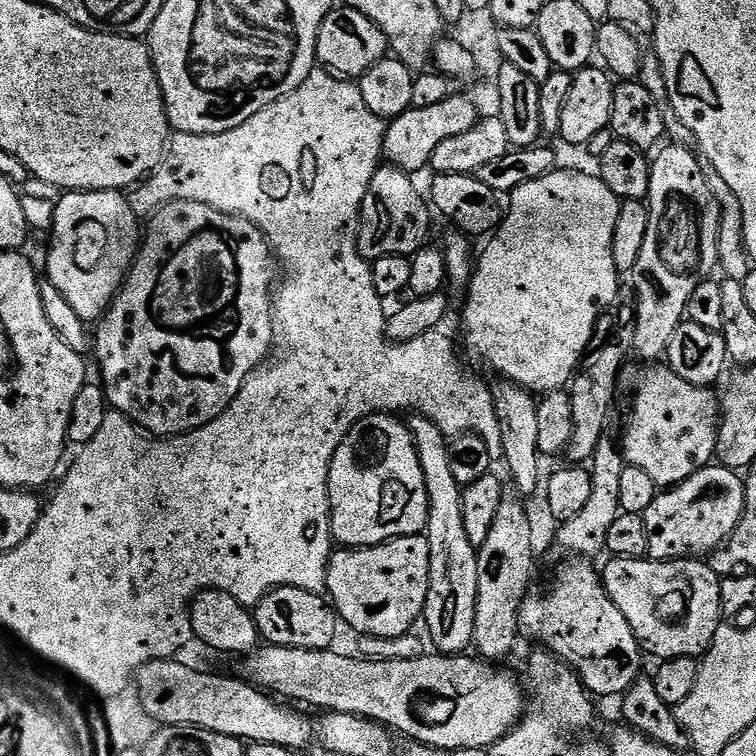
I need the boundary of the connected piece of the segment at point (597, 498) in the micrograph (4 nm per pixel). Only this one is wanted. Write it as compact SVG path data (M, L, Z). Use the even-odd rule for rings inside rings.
M611 438L598 442L590 461L592 485L590 486L590 499L578 515L563 521L556 532L556 544L562 551L568 552L572 558L596 558L596 555L607 549L606 534L610 534L610 526L614 526L614 518L620 516L620 503L618 502L618 485L622 479L622 470L626 467L623 451Z

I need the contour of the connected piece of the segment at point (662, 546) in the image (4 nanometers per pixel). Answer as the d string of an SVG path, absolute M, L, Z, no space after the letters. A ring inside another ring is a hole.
M716 462L707 468L698 470L686 482L677 484L675 488L661 491L650 502L644 511L644 525L648 539L648 556L653 560L687 560L689 558L707 557L707 552L712 552L721 547L732 535L738 522L744 516L744 481L741 473L734 468L725 468Z

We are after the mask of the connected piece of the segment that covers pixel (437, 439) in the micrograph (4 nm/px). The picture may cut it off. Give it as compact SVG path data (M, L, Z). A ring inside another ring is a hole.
M415 414L409 415L407 417L406 420L406 425L408 427L409 433L413 438L413 442L414 442L414 446L417 448L417 454L418 454L418 460L421 463L422 466L422 474L425 475L425 484L426 484L426 494L428 495L428 500L429 500L429 512L428 512L428 526L426 529L426 535L428 538L428 545L430 546L430 586L428 587L428 597L426 598L426 606L424 607L424 614L422 617L422 624L425 624L426 627L428 627L428 636L427 639L430 641L431 644L431 640L432 639L432 644L435 649L435 651L437 653L440 654L464 654L467 653L469 651L469 649L471 649L473 647L473 642L472 639L474 638L474 614L476 613L476 599L478 598L478 558L476 557L476 553L478 551L478 549L476 547L474 547L474 545L470 542L470 538L466 538L466 528L464 526L462 526L462 486L461 484L458 482L458 478L454 478L454 474L452 473L452 471L450 470L450 454L448 453L448 446L450 443L449 437L444 436L442 434L442 430L438 430L438 426L434 426L434 422L430 422L429 420L427 420L425 418L425 416L417 416Z

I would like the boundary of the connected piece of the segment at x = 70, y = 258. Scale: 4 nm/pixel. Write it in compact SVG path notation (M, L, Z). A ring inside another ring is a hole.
M68 190L61 195L59 200L55 201L54 208L56 208L56 213L52 216L52 245L48 248L48 272L46 272L46 279L54 286L58 286L58 290L65 296L66 302L70 302L70 307L78 313L78 318L82 318L85 322L99 321L112 305L113 300L116 298L116 293L120 291L121 284L124 283L128 272L132 269L133 264L136 263L136 253L140 251L142 243L141 221L137 217L136 211L132 208L131 199L123 191L74 192Z

